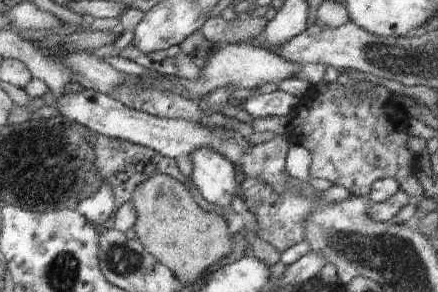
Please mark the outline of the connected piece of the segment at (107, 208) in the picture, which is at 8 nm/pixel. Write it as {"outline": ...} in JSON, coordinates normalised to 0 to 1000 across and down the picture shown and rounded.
{"outline":[[[233,630],[233,640],[226,640],[215,668],[199,675],[178,699],[174,723],[189,747],[196,747],[205,771],[237,771],[265,709],[256,644]]]}

